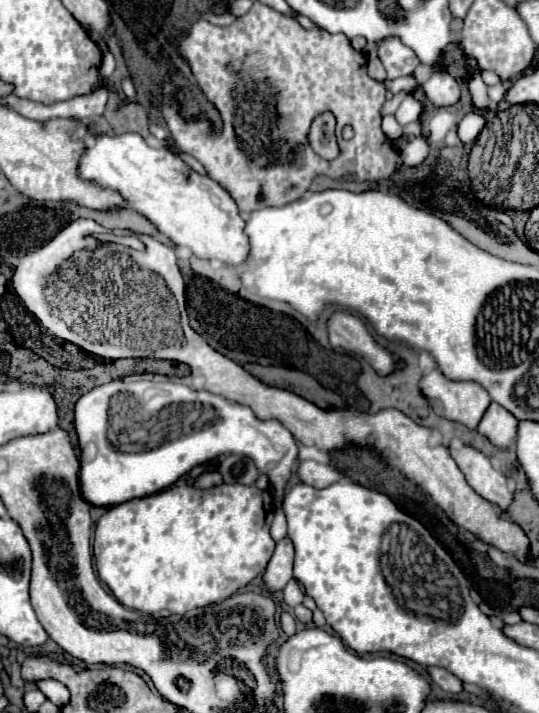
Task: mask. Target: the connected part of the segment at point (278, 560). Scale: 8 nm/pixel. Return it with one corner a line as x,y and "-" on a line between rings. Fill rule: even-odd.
287,537
281,539
263,573
263,583
267,585
269,591
281,591
293,577
293,555
295,555
293,543

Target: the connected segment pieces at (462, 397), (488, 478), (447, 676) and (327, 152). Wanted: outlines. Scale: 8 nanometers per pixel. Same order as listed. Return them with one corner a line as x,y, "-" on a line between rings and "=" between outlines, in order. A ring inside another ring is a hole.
431,371
421,379
421,391
433,411
467,429
477,429
491,399
487,391
473,381
449,381
441,371
=
461,447
461,449
449,449
451,457
463,471
467,483
487,501
497,503
501,509
507,509
511,503
513,493
505,487
505,475
491,467
491,461
473,447
=
429,667
427,669
433,683
437,683
441,689
449,691
449,693
461,693
463,691
463,683
453,675
449,673
447,669
441,669
441,667
=
325,111
313,119
307,139
309,139
311,149
319,157
331,161
339,155
339,145
337,145
337,137
335,137
335,117
329,111

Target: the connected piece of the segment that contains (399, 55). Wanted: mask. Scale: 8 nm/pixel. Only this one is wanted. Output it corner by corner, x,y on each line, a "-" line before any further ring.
387,37
381,43
377,43
377,55
387,69
389,81
403,75
413,75
415,67
421,63
415,51
405,47
397,37

